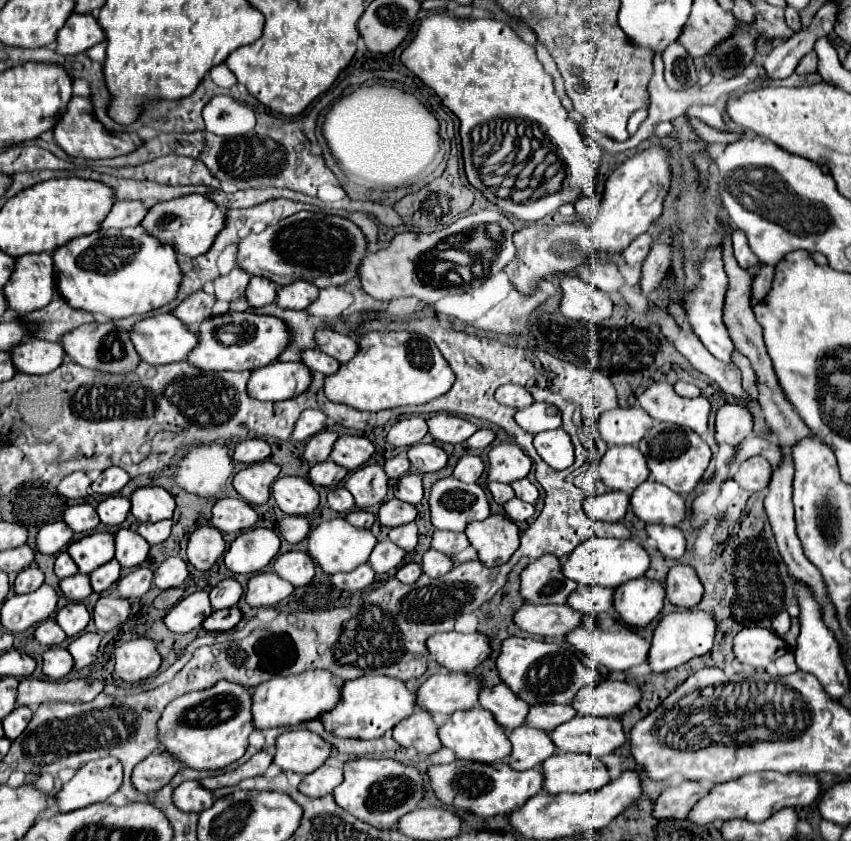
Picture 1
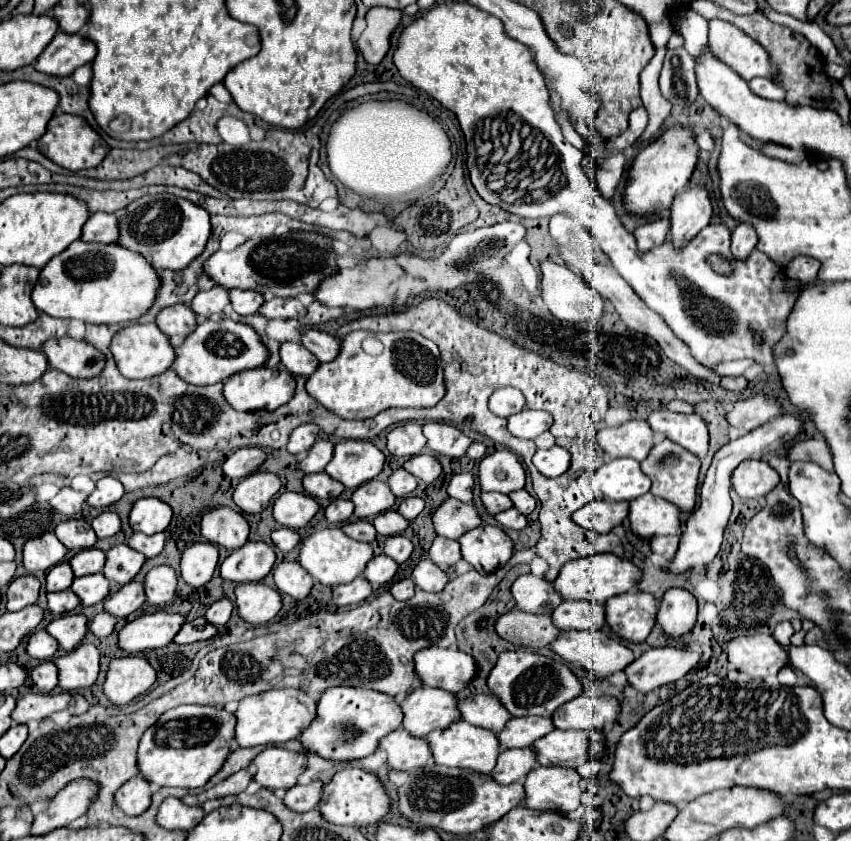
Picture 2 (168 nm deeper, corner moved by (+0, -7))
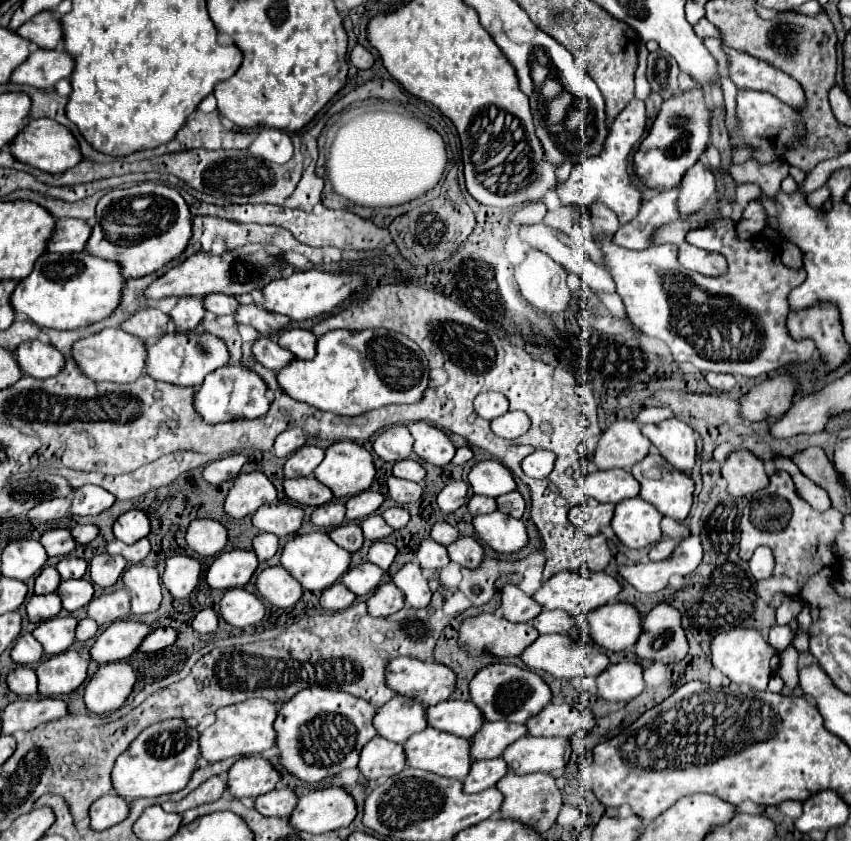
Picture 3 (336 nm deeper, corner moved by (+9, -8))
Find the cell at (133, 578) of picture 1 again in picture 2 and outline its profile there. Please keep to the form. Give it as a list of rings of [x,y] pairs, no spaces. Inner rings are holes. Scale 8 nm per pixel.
[[[133,580],[125,586],[121,586],[117,592],[113,592],[111,596],[105,598],[103,606],[105,610],[115,616],[115,618],[127,618],[129,614],[133,614],[135,610],[139,610],[145,602],[145,594],[143,594],[143,584]]]

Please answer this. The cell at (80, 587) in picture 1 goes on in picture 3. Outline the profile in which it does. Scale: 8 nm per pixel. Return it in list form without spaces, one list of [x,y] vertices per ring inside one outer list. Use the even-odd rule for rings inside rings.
[[[50,593],[50,595],[34,595],[28,601],[26,611],[28,611],[30,621],[42,623],[42,621],[46,621],[50,617],[56,617],[62,611],[62,601],[58,599],[56,593]]]

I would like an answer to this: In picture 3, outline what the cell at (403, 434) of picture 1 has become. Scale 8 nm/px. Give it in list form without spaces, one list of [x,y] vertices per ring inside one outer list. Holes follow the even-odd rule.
[[[394,425],[386,429],[376,441],[374,441],[374,451],[380,459],[396,463],[402,459],[408,459],[412,455],[412,435],[406,425]]]

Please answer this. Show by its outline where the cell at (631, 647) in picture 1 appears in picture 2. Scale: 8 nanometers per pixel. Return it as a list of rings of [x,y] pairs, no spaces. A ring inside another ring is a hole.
[[[601,630],[561,632],[551,642],[551,650],[565,662],[577,664],[597,678],[607,678],[633,662],[633,652],[625,644],[607,638]]]

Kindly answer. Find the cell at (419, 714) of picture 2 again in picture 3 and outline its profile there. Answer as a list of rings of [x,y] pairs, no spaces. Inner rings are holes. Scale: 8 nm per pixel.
[[[396,695],[382,709],[378,709],[378,715],[374,717],[374,727],[384,739],[404,745],[410,735],[428,727],[426,707],[416,699]]]

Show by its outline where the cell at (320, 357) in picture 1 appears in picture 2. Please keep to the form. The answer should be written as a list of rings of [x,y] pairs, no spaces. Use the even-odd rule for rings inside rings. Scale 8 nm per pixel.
[[[281,342],[279,356],[281,356],[281,364],[295,376],[299,374],[307,378],[313,374],[315,366],[319,366],[319,360],[299,342]]]

